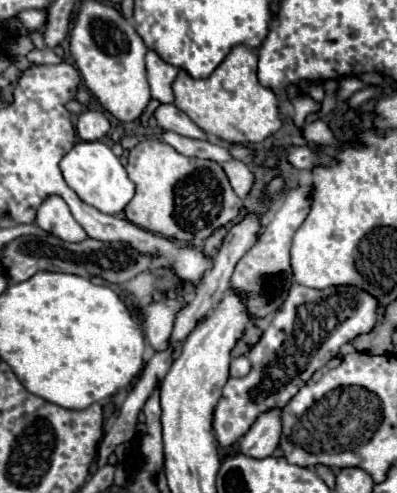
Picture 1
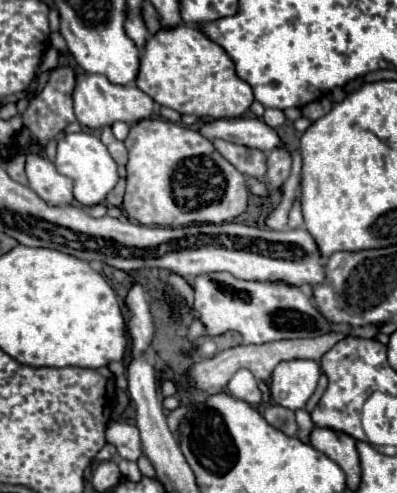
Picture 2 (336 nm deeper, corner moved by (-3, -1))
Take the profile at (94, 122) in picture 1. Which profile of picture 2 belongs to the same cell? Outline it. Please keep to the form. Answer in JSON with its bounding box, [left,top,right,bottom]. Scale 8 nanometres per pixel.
[73,73,153,129]

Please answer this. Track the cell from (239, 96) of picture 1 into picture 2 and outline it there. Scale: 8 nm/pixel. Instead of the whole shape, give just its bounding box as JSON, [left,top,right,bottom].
[135,25,253,119]

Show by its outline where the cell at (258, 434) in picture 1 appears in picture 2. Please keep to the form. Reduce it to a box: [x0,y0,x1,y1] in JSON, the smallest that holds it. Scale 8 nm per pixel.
[271,359,321,409]

